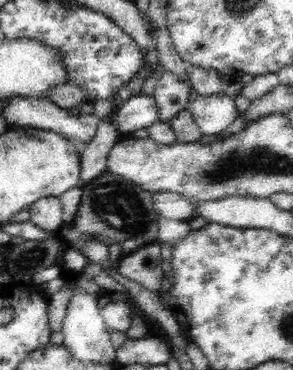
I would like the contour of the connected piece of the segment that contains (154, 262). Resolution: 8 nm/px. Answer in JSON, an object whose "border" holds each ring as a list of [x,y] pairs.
{"border":[[[158,242],[138,247],[131,253],[122,254],[118,272],[142,285],[146,290],[159,293],[165,274],[160,254],[162,252]]]}

